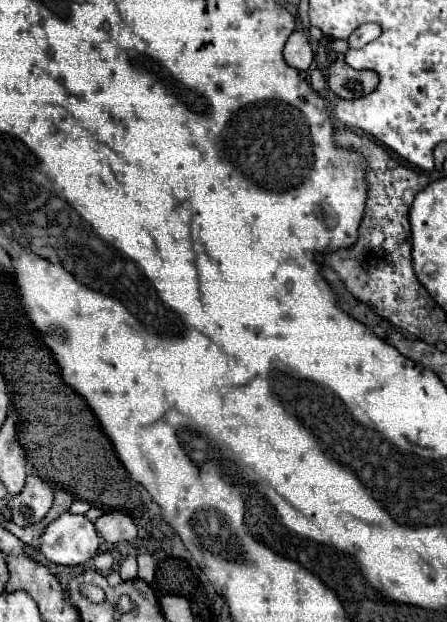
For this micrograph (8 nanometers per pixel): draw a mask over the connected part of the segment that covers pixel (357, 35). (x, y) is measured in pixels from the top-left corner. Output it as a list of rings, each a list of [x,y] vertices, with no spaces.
[[[363,24],[347,38],[349,40],[349,48],[363,48],[365,44],[373,42],[375,38],[379,38],[379,34],[381,34],[381,26],[379,24]]]

